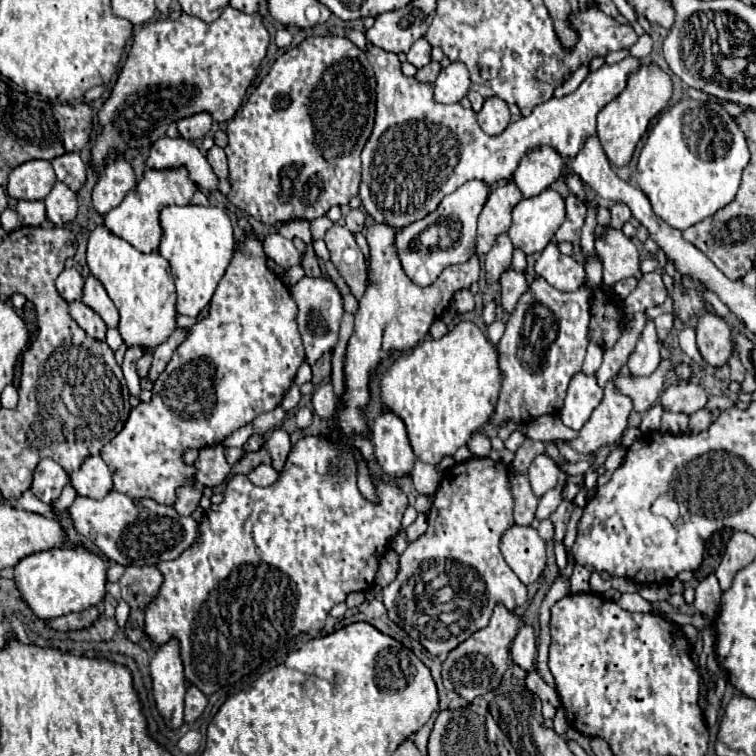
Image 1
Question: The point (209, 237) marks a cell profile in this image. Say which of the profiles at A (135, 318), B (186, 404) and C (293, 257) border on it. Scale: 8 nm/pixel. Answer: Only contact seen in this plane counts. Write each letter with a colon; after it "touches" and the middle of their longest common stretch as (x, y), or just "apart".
A: touches (171, 277)
B: touches (224, 273)
C: apart

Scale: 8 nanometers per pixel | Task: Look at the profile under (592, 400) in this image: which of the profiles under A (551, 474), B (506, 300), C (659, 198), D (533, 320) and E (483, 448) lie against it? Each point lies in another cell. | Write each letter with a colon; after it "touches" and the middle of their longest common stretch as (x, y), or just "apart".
A: apart
B: apart
C: apart
D: touches (566, 390)
E: apart

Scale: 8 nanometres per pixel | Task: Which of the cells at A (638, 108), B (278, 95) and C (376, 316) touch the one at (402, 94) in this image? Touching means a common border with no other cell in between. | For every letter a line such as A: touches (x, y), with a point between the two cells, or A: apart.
A: touches (615, 97)
B: touches (373, 122)
C: touches (388, 224)

